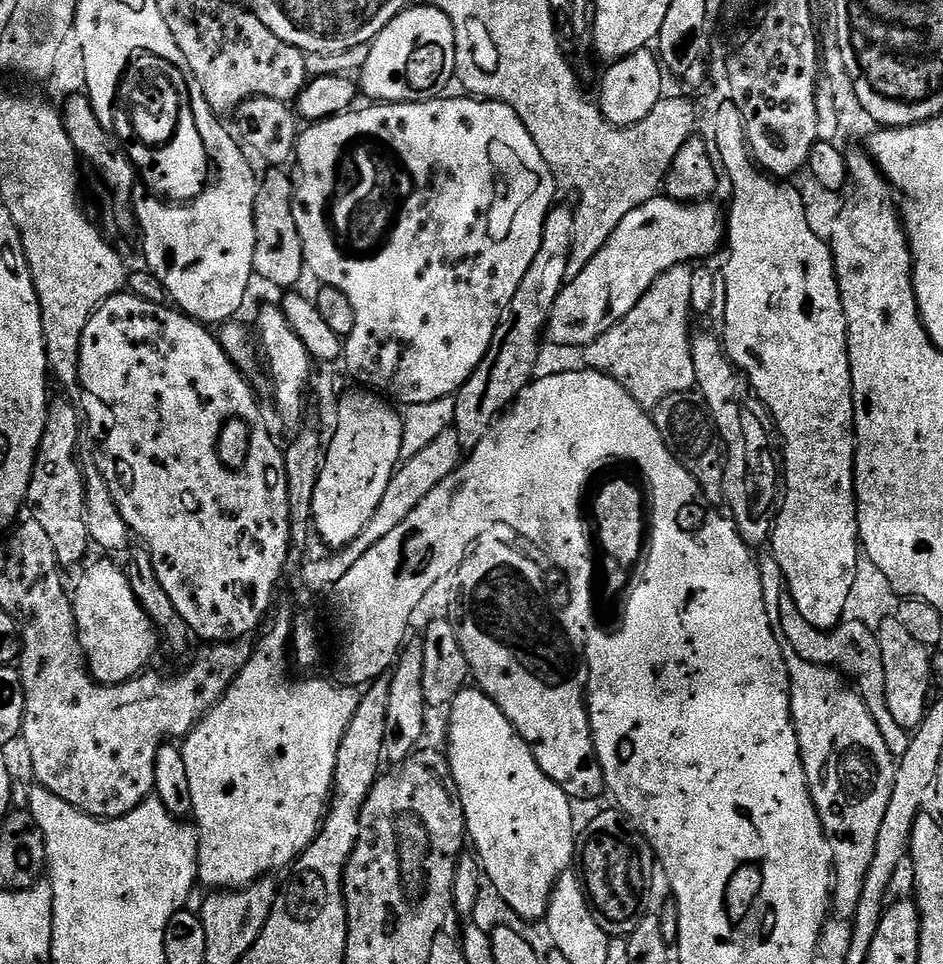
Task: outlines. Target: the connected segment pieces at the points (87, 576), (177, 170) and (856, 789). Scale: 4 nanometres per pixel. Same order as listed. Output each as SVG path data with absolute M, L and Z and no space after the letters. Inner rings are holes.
M104 559L108 560L100 560L97 564L92 565L89 563L87 565L88 572L81 571L79 573L81 576L80 581L76 584L76 592L71 593L72 609L76 619L76 633L84 651L84 662L88 665L88 670L96 679L96 683L125 684L128 680L136 679L147 669L144 667L151 662L152 655L156 652L156 644L158 648L158 630L152 625L148 609L140 605L138 598L134 598L134 590L130 590L130 582L128 581L129 573L123 572L112 561L115 559Z
M182 80L180 84L176 84L176 89L171 95L170 107L162 114L162 120L166 120L166 124L154 124L158 118L158 111L152 114L154 110L148 110L144 100L134 102L132 94L124 96L122 108L120 108L120 126L114 132L115 139L126 149L127 159L131 163L133 160L140 167L142 184L154 184L158 190L174 192L172 196L176 196L176 198L186 198L188 192L196 194L196 190L202 186L202 182L208 182L206 174L212 172L212 158L206 156L206 145L202 143L202 136L198 134L194 114L190 114L190 110L192 110L190 102L194 102L192 100L192 86L190 86L193 80ZM140 118L142 122L136 128L136 123ZM174 132L180 132L180 136L176 136L176 144L184 144L184 152L176 152L176 148L172 148L172 152L160 152L154 144L155 136L160 136L160 141L164 144L168 141L168 136L173 136ZM142 138L152 148L130 146L134 142L142 142ZM188 184L196 184L196 188L188 188Z
M782 642L783 660L786 662L787 674L792 683L792 721L796 724L796 733L798 734L798 742L800 743L800 753L802 754L802 762L806 770L806 778L808 779L808 789L812 791L812 801L820 815L820 821L824 827L826 838L832 847L832 853L836 859L834 865L834 912L844 918L851 918L856 912L858 906L858 898L862 894L862 886L864 885L864 876L870 870L872 859L874 858L874 846L878 846L878 830L882 830L882 818L886 818L886 806L888 805L888 793L892 790L892 781L894 779L894 757L890 746L886 742L886 738L882 734L882 730L878 726L876 719L870 714L870 710L866 706L864 699L860 697L859 691L855 687L850 686L849 681L845 679L841 673L835 668L827 668L821 664L811 664L805 659L798 658L792 650L789 643Z

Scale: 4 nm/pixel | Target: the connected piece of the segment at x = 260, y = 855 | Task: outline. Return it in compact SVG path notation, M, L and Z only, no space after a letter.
M264 636L260 645L255 645L252 656L246 662L242 674L234 678L230 690L218 703L212 707L212 711L188 733L182 740L182 751L186 762L186 774L190 777L190 798L192 799L192 816L194 827L200 837L200 853L198 854L198 880L201 885L205 884L208 890L235 890L247 888L248 885L256 883L257 880L267 877L272 867L284 868L293 863L297 858L308 851L316 833L320 831L321 823L326 815L326 809L333 795L332 779L336 769L338 758L338 746L346 734L346 726L350 726L350 718L354 718L354 710L358 710L361 693L352 686L339 686L335 688L332 684L316 684L312 688L312 713L304 716L304 688L300 684L292 685L284 668L276 664L276 655L280 648L287 649L290 640L284 636Z

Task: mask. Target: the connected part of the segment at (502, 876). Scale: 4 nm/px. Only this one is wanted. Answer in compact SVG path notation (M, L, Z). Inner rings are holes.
M464 687L463 690L452 699L447 712L448 748L446 747L446 755L448 757L448 765L452 768L452 777L458 786L458 794L460 795L462 810L464 811L466 826L468 827L467 839L470 841L471 847L472 844L476 847L474 852L482 865L483 875L497 887L498 894L503 898L506 906L512 908L522 919L531 922L543 921L548 915L548 901L552 899L552 892L556 889L556 884L560 880L560 875L573 867L574 857L578 852L578 828L576 832L575 826L572 825L573 801L543 772L543 770L540 769L531 748L529 748L526 741L517 734L515 726L508 721L506 714L502 714L500 707L498 707L485 692L480 691L479 687Z

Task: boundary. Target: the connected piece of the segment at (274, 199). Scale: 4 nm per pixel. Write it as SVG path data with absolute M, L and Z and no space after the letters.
M284 176L263 177L256 194L256 249L254 250L254 272L276 288L292 290L297 287L300 275L305 275L304 247L298 234L298 226L292 217L294 184Z

